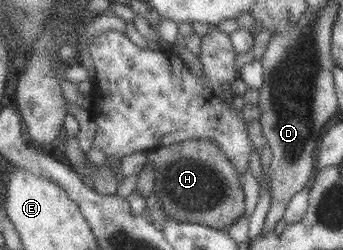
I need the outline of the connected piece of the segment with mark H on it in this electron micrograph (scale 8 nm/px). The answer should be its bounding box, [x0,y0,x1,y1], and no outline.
[145,140,243,231]

